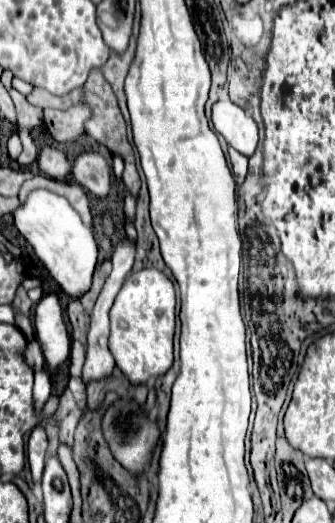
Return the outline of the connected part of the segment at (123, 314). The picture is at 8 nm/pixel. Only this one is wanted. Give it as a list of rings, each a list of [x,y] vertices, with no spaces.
[[[147,268],[133,272],[117,294],[109,312],[111,332],[109,348],[115,358],[115,366],[133,384],[147,384],[163,376],[173,364],[173,334],[175,334],[175,288],[173,282],[159,270]]]

